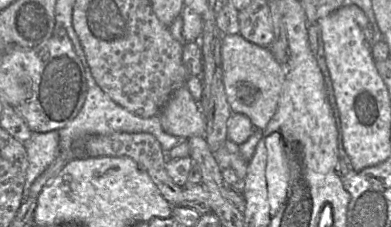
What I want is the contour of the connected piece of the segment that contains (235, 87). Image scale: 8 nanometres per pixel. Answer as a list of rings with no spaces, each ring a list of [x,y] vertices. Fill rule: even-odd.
[[[239,33],[222,36],[222,80],[232,113],[247,116],[259,130],[265,129],[276,112],[285,83],[286,66],[280,64],[270,49],[245,40]]]

